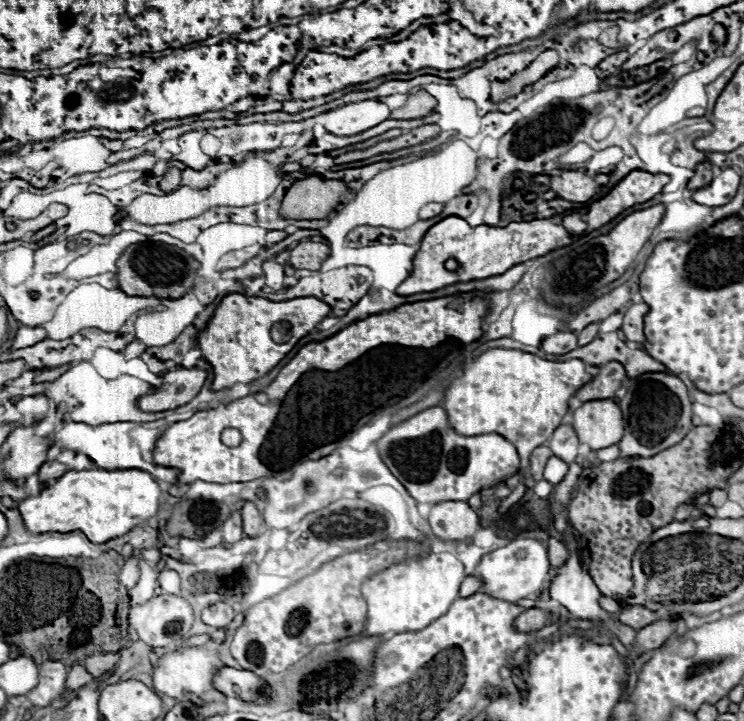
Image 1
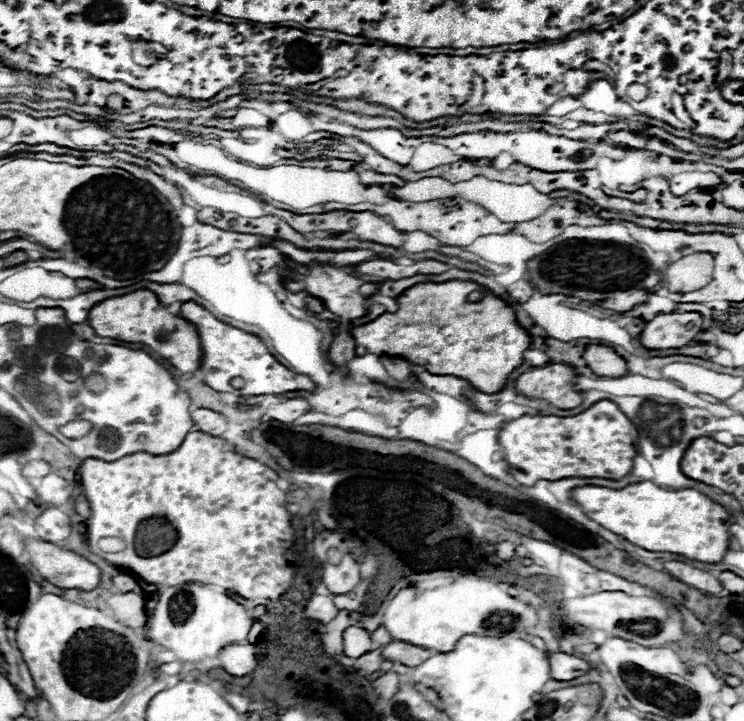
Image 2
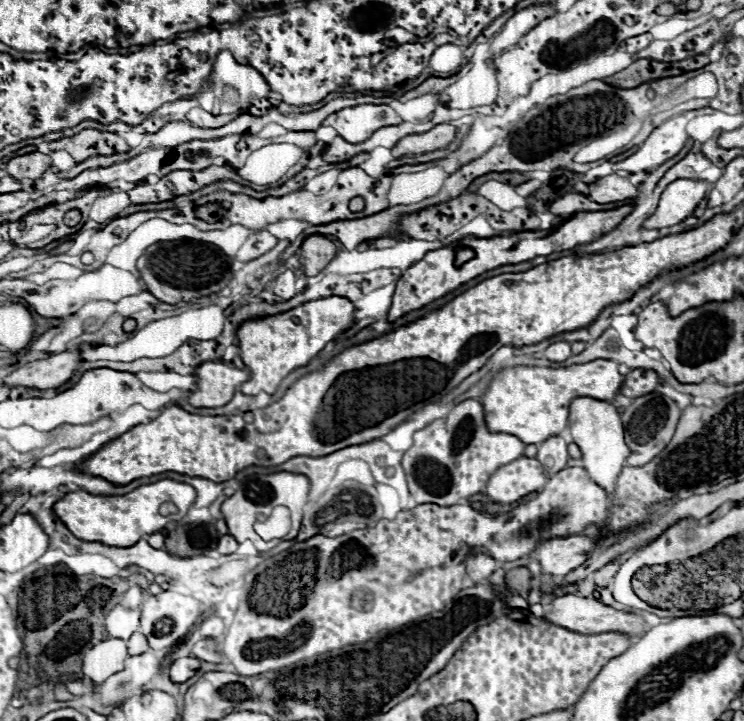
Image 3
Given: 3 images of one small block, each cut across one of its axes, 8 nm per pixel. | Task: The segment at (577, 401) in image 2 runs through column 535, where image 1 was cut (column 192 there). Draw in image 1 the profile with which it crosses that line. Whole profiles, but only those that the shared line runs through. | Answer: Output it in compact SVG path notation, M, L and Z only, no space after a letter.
M178 368L162 376L162 386L152 394L138 398L138 408L142 412L164 412L188 404L204 386L206 372L198 368Z

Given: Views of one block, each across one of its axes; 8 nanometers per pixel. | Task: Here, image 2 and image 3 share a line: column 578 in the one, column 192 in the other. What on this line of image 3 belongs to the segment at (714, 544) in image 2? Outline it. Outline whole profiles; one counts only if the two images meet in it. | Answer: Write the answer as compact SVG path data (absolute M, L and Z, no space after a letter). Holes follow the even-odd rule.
M160 480L154 484L144 484L124 496L94 496L84 490L70 492L54 504L54 514L68 526L68 530L74 536L82 540L128 548L134 546L142 536L156 534L164 530L166 524L170 522L180 522L188 514L194 502L196 502L196 490L190 484L176 482L176 480ZM164 502L172 502L178 508L178 512L162 516L160 506Z

